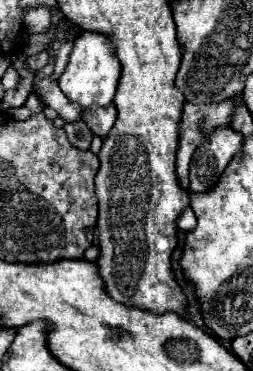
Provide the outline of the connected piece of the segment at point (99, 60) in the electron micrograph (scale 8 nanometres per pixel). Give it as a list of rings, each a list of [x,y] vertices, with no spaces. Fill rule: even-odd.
[[[82,31],[80,37],[74,41],[74,49],[70,53],[68,65],[62,77],[58,79],[58,87],[72,103],[78,103],[82,107],[90,107],[96,103],[104,107],[112,103],[118,87],[118,79],[120,79],[120,61],[116,59],[116,53],[112,51],[108,39],[104,39],[104,35],[94,31],[92,33]]]

